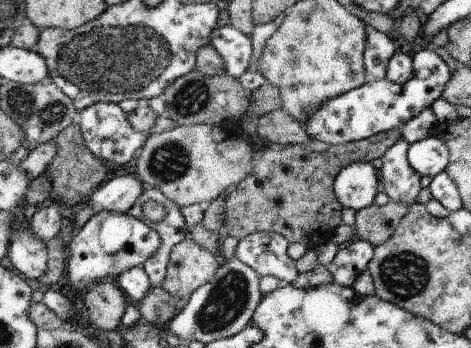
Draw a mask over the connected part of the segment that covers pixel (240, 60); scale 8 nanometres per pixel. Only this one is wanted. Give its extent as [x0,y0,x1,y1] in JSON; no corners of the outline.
[212,26,252,79]

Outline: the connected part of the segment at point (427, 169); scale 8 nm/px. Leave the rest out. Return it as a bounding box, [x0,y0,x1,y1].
[407,137,449,177]

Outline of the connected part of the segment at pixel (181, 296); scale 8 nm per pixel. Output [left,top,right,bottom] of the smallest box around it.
[161,237,219,312]

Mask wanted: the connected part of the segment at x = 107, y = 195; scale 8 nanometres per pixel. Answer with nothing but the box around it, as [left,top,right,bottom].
[87,174,146,213]

